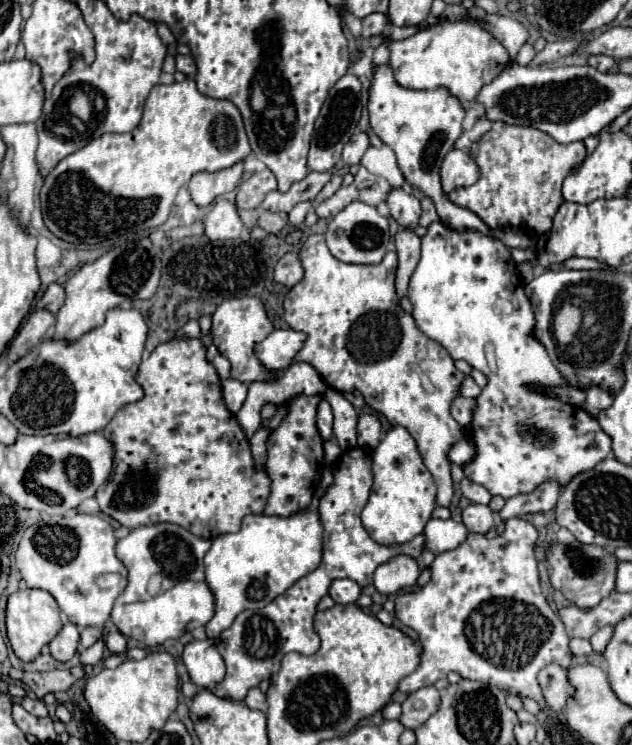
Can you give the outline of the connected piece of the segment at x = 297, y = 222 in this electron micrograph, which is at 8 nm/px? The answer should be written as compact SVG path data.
M310 201L298 203L298 205L288 213L288 225L290 225L290 227L300 227L302 221L304 221L304 217L306 217L306 211L308 211L310 207L312 207Z

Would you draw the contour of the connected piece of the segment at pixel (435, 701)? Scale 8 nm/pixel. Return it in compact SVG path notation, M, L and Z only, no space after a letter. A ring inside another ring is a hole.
M434 685L414 691L402 703L400 723L406 729L418 729L430 715L438 711L438 707L440 707L440 693Z

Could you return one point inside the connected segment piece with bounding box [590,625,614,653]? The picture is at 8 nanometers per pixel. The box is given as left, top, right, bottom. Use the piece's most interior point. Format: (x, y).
(600, 640)

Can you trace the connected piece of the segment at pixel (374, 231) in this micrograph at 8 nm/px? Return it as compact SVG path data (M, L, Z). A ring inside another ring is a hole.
M362 201L350 203L328 223L326 243L330 253L342 263L380 263L390 243L388 219L382 217L372 205L366 205Z

